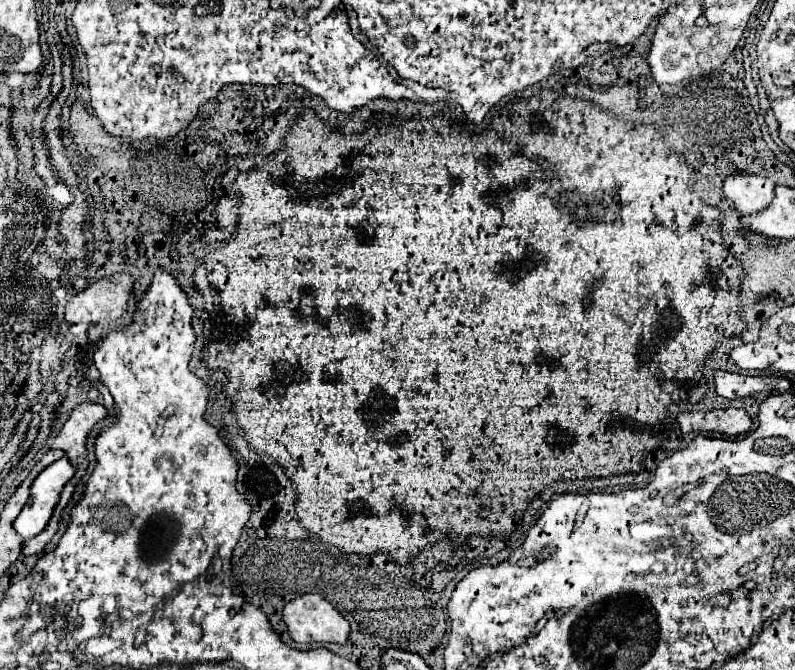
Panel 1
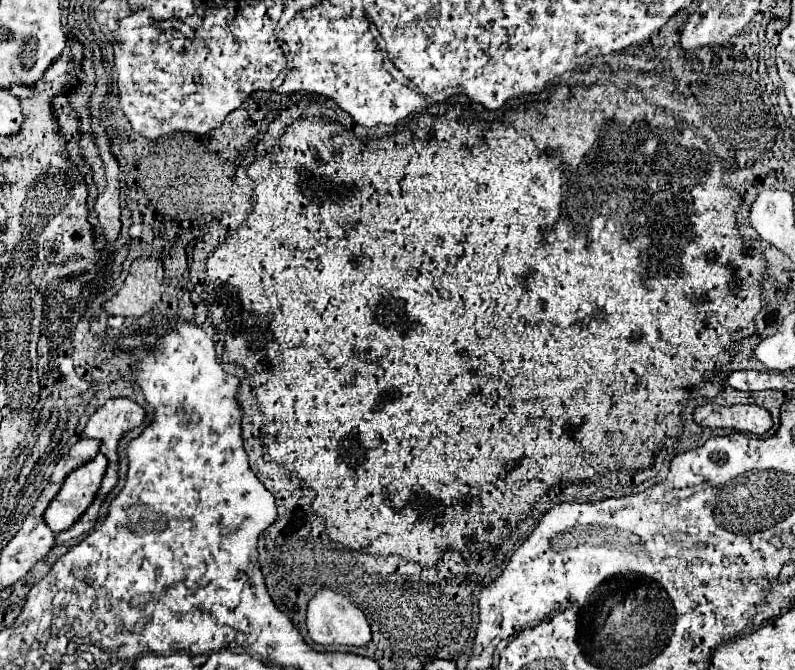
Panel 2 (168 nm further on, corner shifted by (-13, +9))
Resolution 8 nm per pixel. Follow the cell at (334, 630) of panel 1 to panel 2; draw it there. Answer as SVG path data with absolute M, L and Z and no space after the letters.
M328 588L320 590L308 604L308 634L310 638L320 644L320 646L332 646L332 644L342 644L342 646L366 646L370 642L370 624L366 616L362 614L360 608L352 606L350 600L342 594L336 594Z

